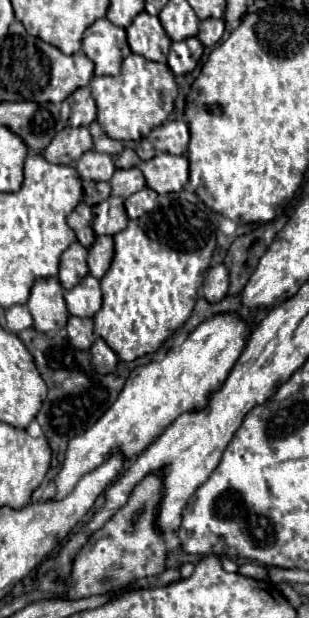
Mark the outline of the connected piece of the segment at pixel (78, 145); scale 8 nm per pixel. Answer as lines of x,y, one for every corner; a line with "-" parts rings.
63,128
43,150
43,158
51,164
69,164
73,166
87,150
93,148
91,134
87,128

